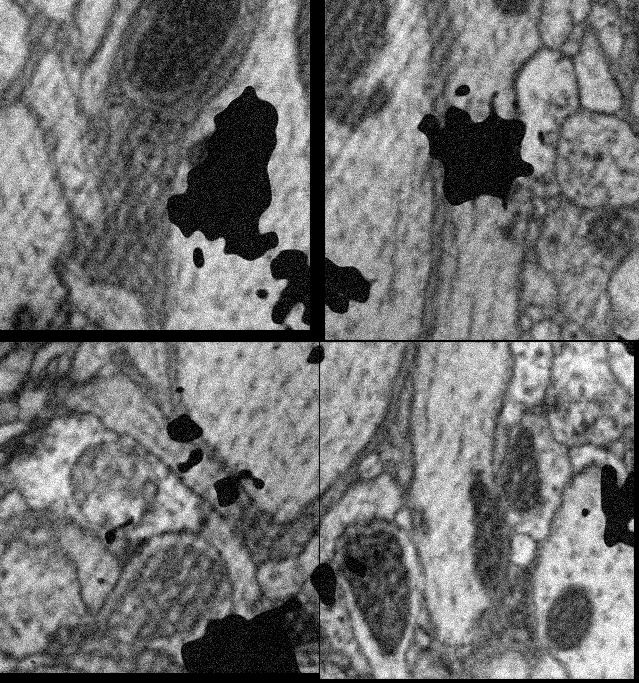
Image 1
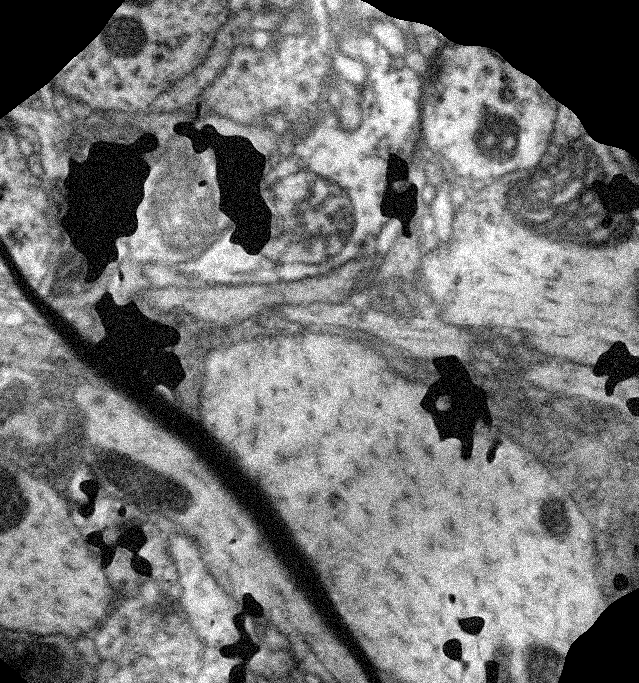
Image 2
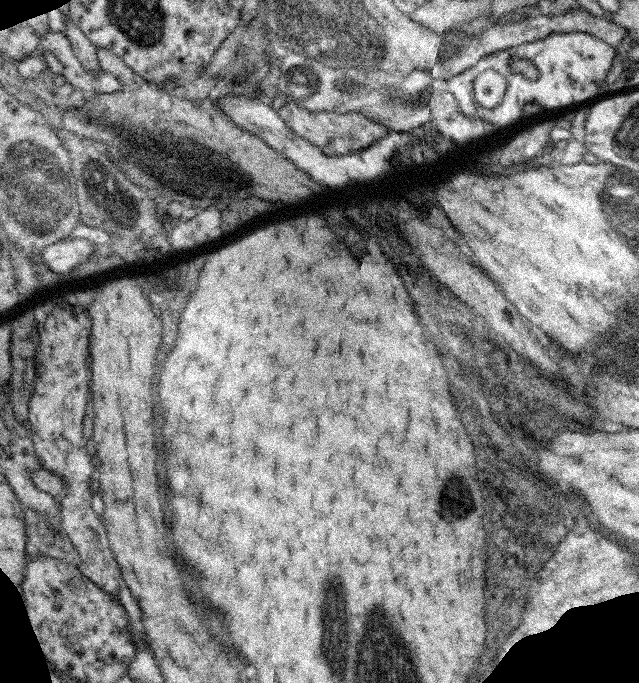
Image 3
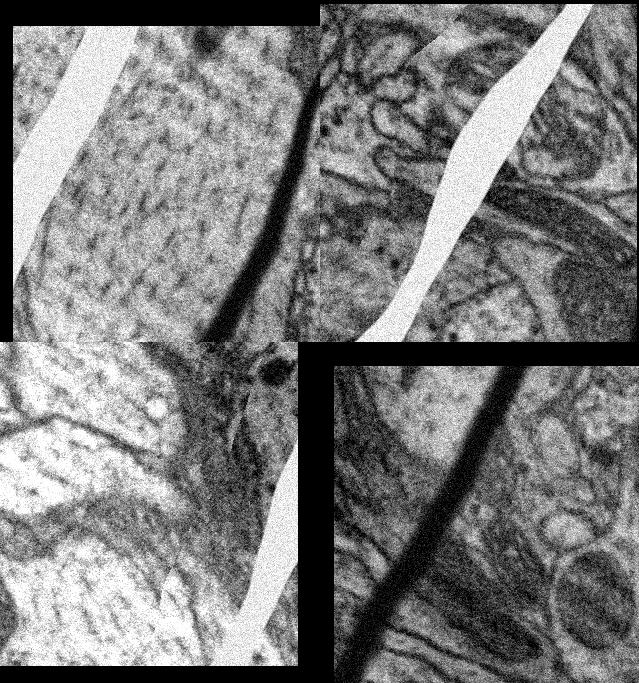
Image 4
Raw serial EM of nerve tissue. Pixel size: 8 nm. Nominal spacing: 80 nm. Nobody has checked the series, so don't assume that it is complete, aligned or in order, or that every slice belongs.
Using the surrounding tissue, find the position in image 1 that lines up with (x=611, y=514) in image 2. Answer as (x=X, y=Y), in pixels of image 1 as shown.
(x=172, y=102)

